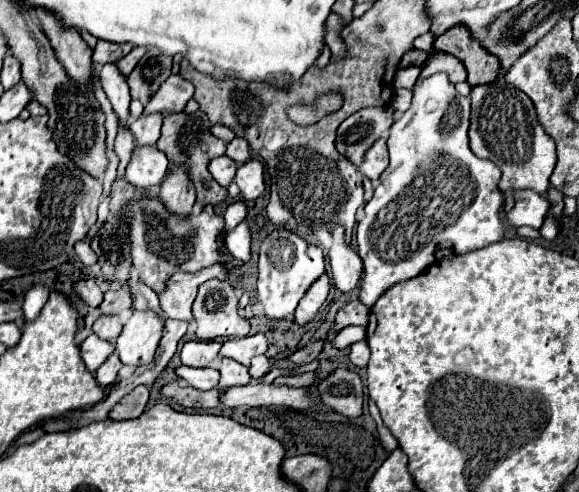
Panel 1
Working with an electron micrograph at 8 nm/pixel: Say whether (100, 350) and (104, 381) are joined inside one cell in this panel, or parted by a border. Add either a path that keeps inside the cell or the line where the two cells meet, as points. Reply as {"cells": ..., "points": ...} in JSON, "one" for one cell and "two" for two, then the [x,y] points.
{"cells":"two","points":[[94,374],[95,371],[97,371],[97,369],[99,369],[99,367],[103,365],[103,363],[105,363],[105,361],[115,352]]}

